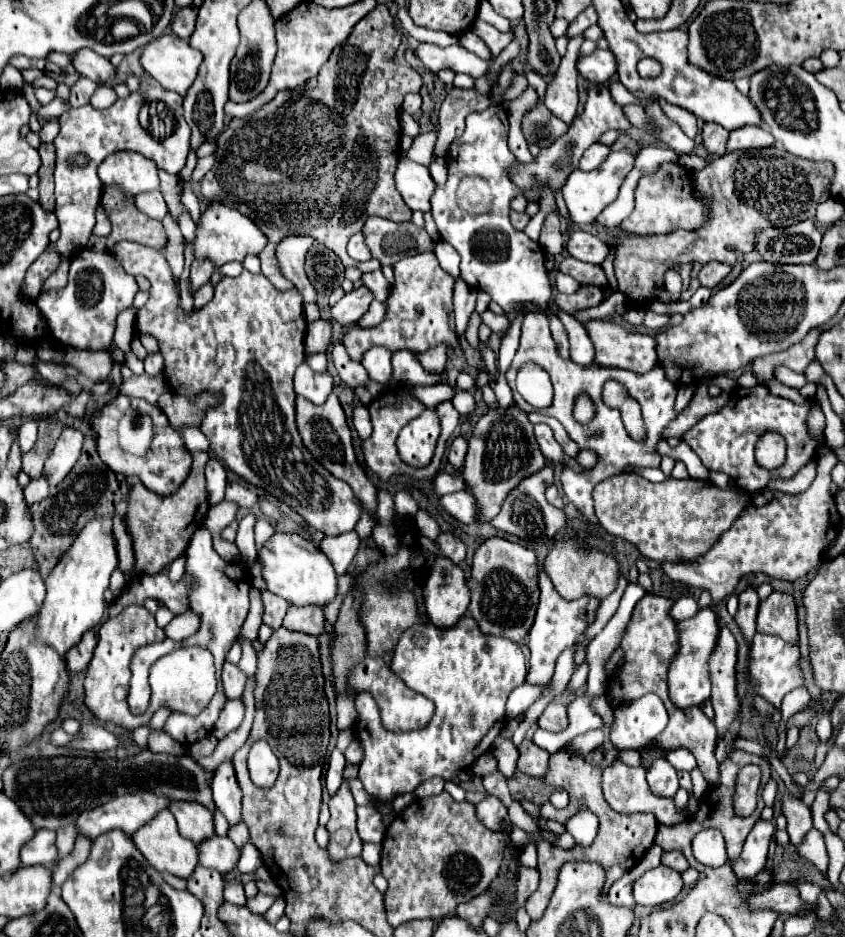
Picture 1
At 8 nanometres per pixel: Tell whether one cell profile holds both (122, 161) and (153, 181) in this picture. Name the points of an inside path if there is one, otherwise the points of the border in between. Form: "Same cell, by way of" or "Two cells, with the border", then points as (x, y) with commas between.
Same cell, by way of (137, 183)

